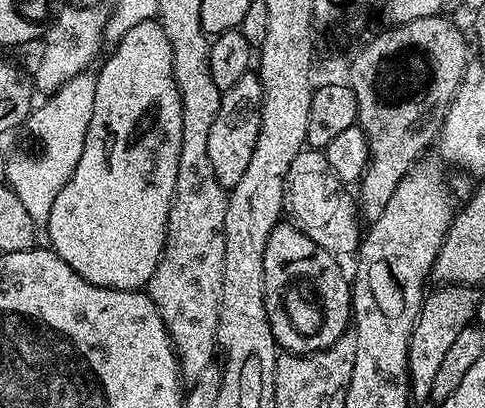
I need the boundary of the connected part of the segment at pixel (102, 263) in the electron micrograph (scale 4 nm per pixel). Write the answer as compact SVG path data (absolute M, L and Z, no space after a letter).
M152 20L136 24L121 40L112 47L109 59L100 63L101 71L96 71L94 112L91 115L90 127L87 128L86 144L83 146L79 164L75 164L75 170L71 178L64 184L55 204L51 207L49 232L50 247L67 264L71 264L73 270L81 271L81 275L96 286L106 286L112 290L141 290L148 287L151 276L161 259L161 253L165 250L165 233L169 223L169 213L173 203L175 192L175 176L179 172L179 148L183 140L183 112L179 100L179 88L175 84L173 75L173 53L171 44L167 44L167 36L161 31L160 21Z

